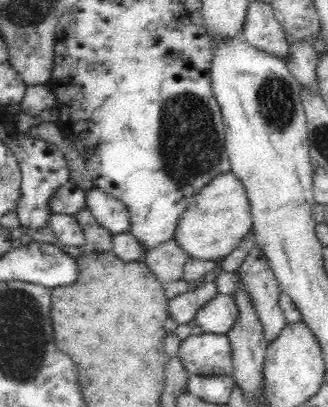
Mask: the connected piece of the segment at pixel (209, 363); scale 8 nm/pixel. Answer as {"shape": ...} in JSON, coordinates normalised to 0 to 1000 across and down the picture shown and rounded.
{"shape":[[[689,818],[579,823],[552,835],[540,877],[576,921],[704,926],[710,919],[704,850]]]}

